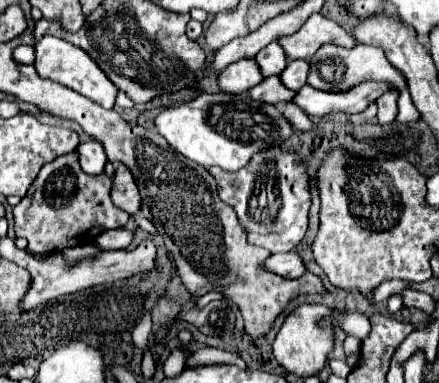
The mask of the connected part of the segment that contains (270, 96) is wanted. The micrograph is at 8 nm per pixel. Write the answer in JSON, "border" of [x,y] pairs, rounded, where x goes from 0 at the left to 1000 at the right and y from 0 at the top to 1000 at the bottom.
{"border":[[[622,196],[622,201],[608,201],[599,206],[590,222],[581,222],[567,248],[585,264],[604,264],[604,269],[640,269],[640,264],[663,264],[672,253],[672,238],[663,232],[649,232],[649,222],[640,222],[640,206],[636,196]]]}

